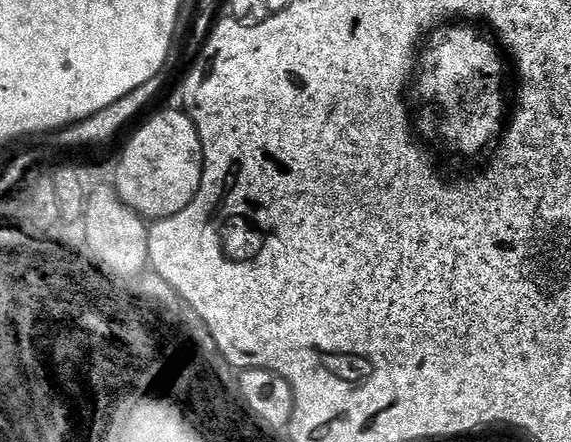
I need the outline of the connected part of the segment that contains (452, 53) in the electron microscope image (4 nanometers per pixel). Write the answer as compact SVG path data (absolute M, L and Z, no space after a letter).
M451 23L429 34L428 48L422 57L422 65L425 65L426 70L423 71L422 78L420 73L416 81L419 95L438 112L438 117L442 120L443 139L456 152L463 153L466 157L474 157L477 153L484 152L494 140L495 144L503 136L504 122L508 117L506 97L502 94L503 50L493 40L490 42L480 30L473 29L470 25L473 24Z

